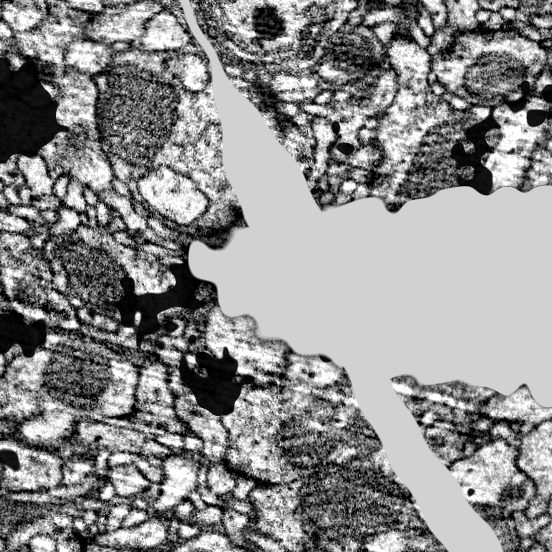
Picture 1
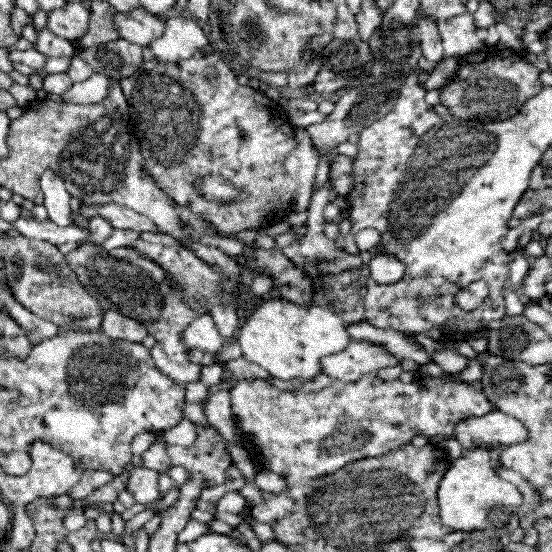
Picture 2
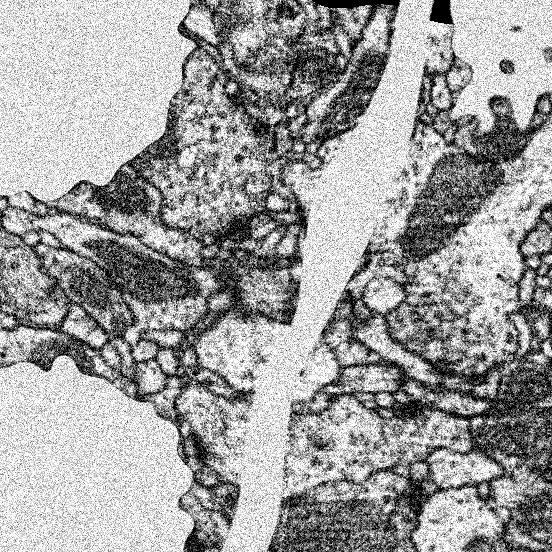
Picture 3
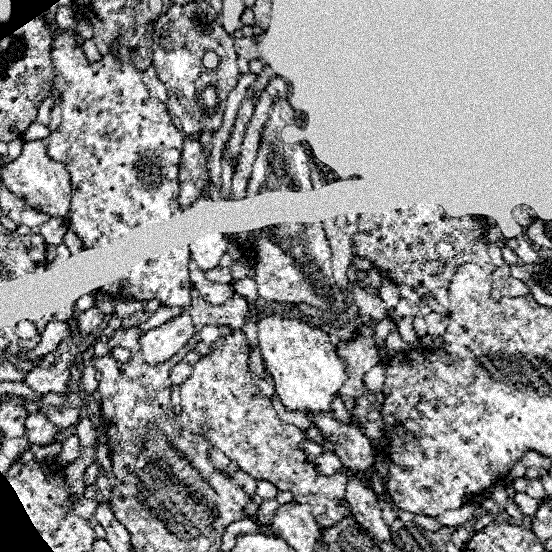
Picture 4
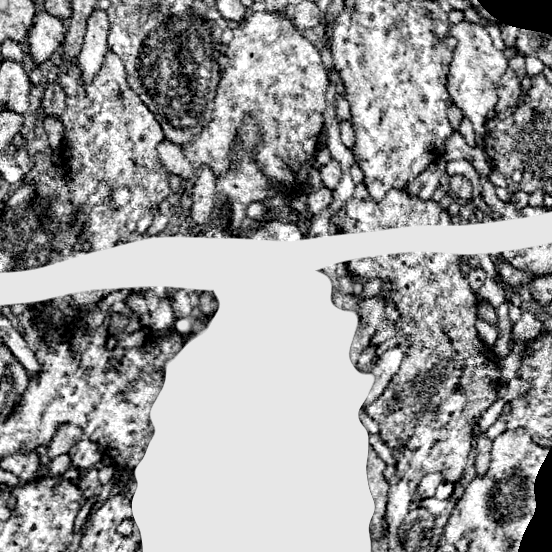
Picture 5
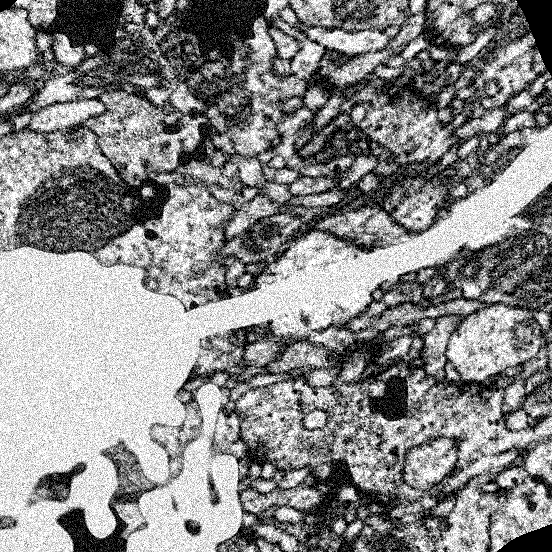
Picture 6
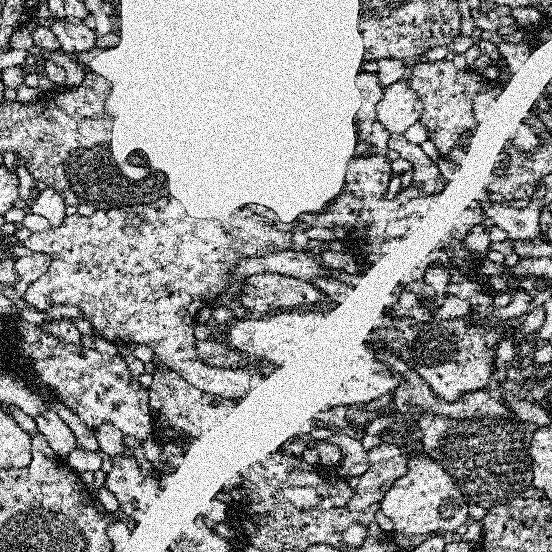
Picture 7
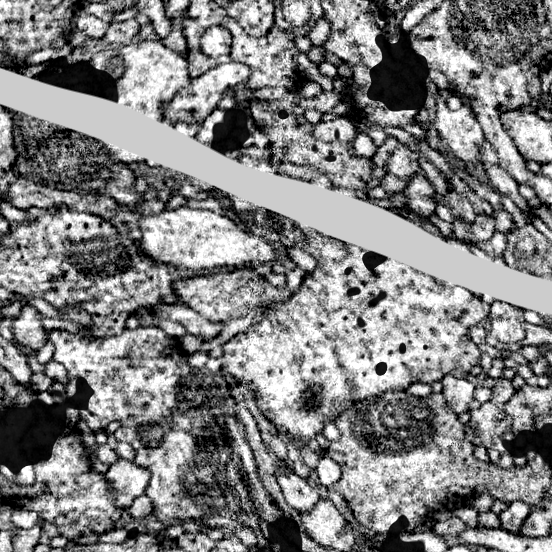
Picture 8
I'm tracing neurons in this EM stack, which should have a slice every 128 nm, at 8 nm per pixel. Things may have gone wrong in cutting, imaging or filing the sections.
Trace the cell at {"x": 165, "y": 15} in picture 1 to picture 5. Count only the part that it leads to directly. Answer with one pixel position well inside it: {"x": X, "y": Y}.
{"x": 48, "y": 36}

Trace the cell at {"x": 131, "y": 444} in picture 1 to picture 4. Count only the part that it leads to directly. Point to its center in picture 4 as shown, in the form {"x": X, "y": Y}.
{"x": 176, "y": 508}

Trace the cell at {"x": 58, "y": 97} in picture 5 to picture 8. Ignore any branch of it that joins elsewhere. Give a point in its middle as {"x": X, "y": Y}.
{"x": 179, "y": 418}

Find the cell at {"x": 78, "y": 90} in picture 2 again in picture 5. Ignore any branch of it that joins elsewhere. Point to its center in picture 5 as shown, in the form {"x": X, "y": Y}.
{"x": 95, "y": 47}

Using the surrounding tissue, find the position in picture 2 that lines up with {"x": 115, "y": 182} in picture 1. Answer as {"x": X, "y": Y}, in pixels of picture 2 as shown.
{"x": 140, "y": 181}

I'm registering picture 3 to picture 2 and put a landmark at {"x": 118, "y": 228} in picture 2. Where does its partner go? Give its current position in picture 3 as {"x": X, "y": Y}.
{"x": 77, "y": 221}

